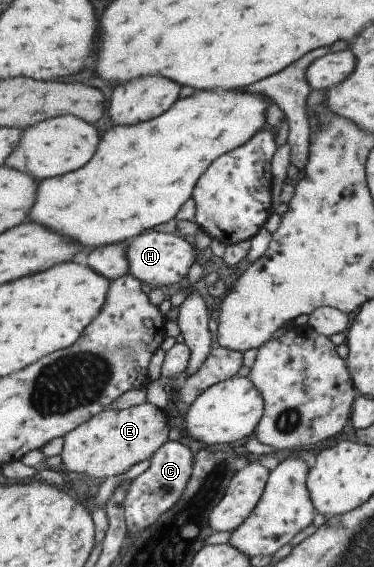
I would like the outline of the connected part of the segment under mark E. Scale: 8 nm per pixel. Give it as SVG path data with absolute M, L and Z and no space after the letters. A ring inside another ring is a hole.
M145 401L128 409L107 409L64 436L60 455L64 466L71 472L82 472L93 478L121 476L135 464L151 458L171 440L169 429L167 414L151 402Z

